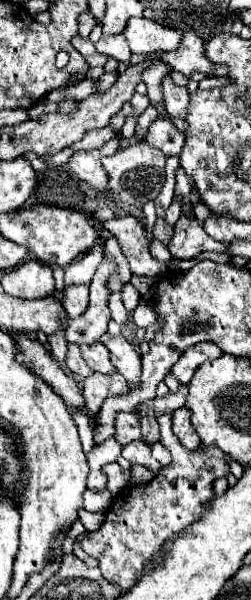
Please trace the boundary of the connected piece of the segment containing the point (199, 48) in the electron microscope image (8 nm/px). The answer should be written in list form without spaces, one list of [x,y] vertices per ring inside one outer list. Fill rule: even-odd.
[[[189,32],[183,36],[177,52],[157,52],[155,60],[161,60],[165,64],[169,64],[173,70],[189,76],[191,72],[203,72],[207,76],[211,76],[213,72],[213,64],[203,56],[203,40]]]

